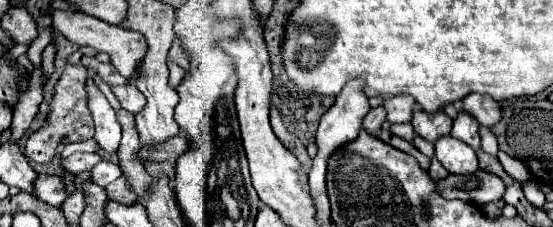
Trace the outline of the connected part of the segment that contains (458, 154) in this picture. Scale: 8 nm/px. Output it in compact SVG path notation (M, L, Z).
M442 136L440 140L434 142L436 146L436 158L442 162L442 166L452 172L452 174L472 174L478 170L478 158L476 152L452 138L452 136Z

